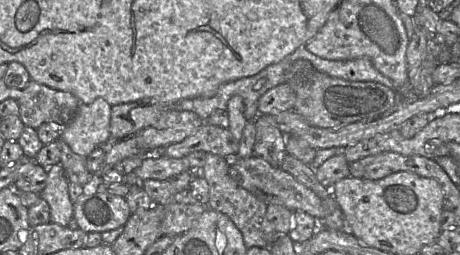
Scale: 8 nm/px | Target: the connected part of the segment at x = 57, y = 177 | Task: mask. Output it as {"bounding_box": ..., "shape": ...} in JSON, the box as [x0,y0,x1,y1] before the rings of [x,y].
{"bounding_box":[40,164,74,226],"shape":[[[60,164],[48,169],[46,185],[40,196],[50,206],[50,222],[68,226],[73,217],[74,204],[69,198],[67,175]]]}

